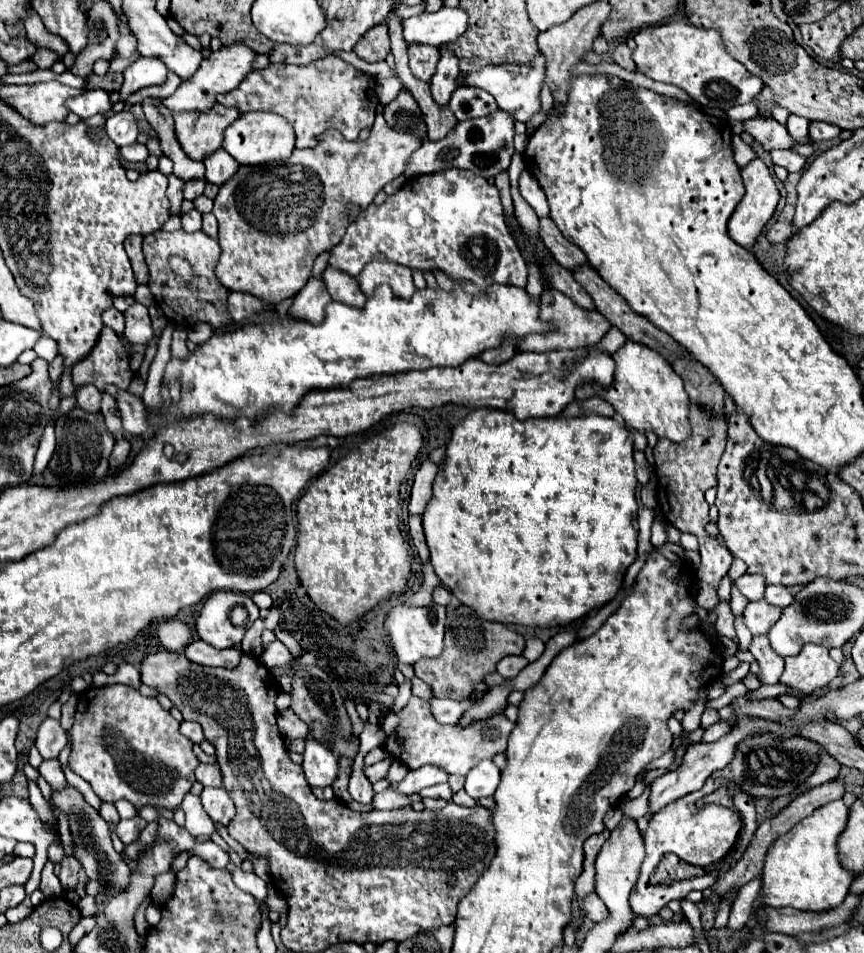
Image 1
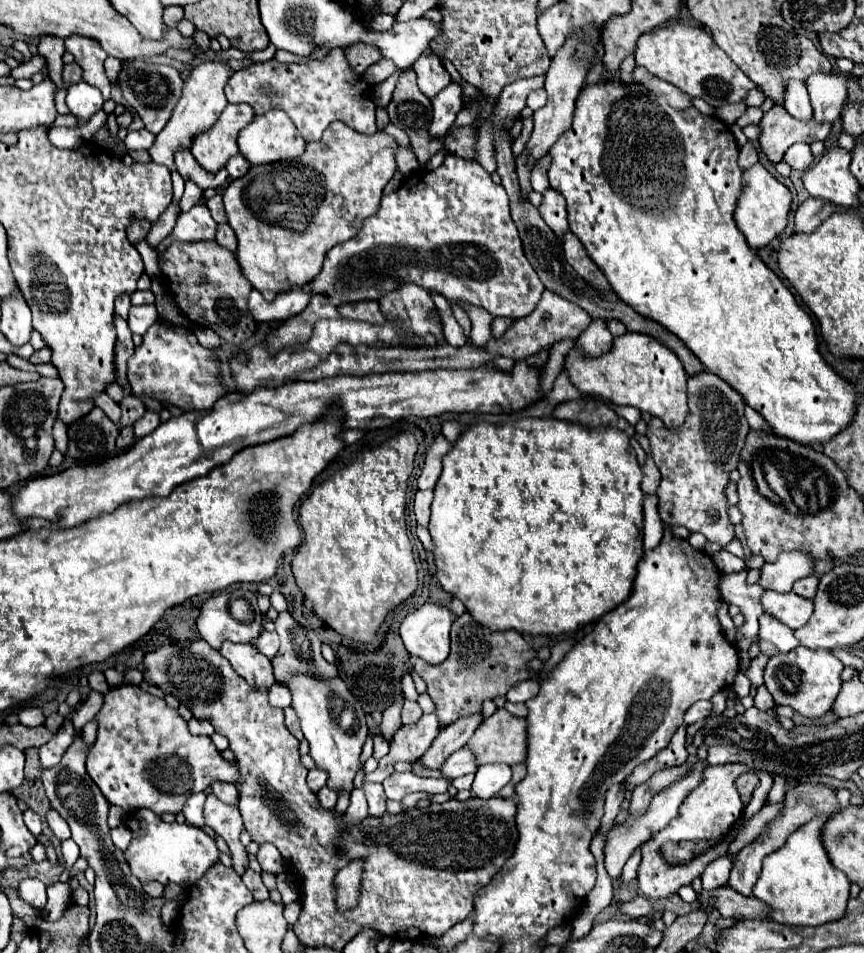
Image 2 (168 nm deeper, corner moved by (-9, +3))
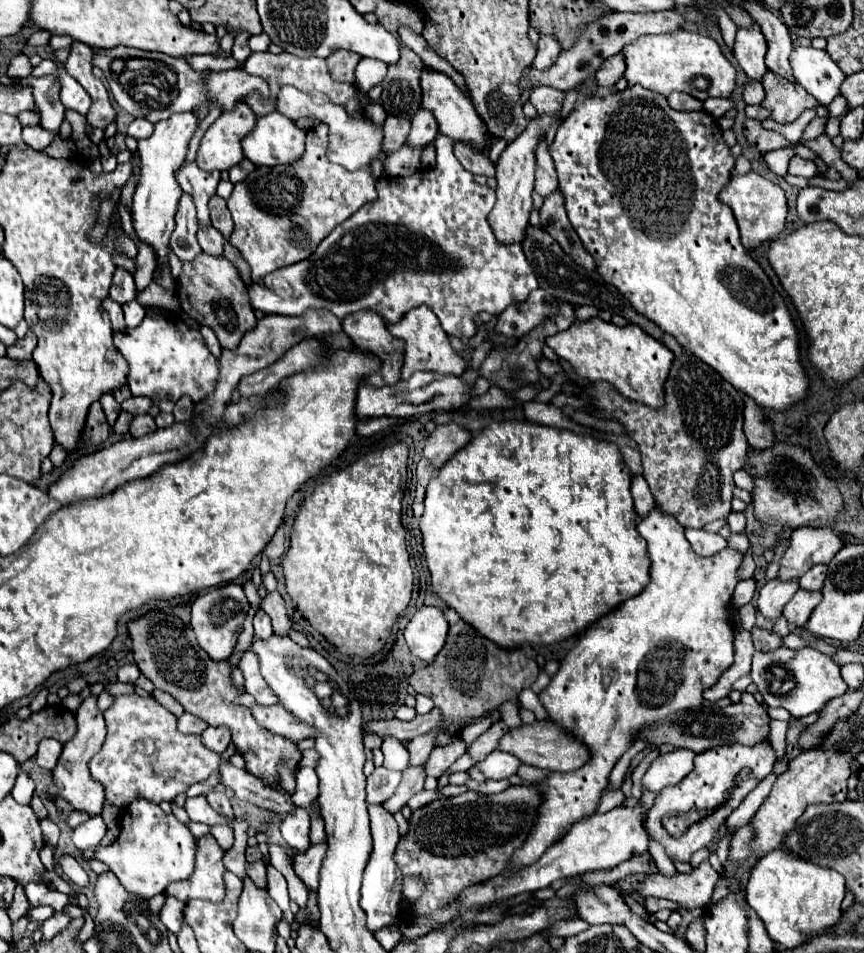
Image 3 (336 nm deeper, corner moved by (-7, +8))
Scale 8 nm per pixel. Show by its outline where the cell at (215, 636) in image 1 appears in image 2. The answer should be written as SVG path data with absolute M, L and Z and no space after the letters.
M245 590L221 592L221 594L205 600L205 604L201 606L199 618L197 618L197 632L215 650L219 650L225 640L251 644L261 632L261 612L255 612L255 620L251 624L241 624L241 622L233 620L229 614L231 598L245 598L247 602L257 606L255 594L245 592Z

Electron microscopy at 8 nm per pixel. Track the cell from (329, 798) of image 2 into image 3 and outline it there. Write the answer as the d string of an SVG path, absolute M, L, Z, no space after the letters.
M319 801L313 803L311 811L305 811L303 807L295 807L293 815L285 815L281 823L281 835L293 849L309 849L309 829L311 829L311 815L319 811Z

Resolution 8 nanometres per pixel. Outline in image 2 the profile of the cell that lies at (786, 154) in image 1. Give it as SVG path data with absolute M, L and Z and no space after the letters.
M793 144L787 152L785 152L785 158L783 158L793 170L799 170L799 172L803 172L803 170L807 170L813 162L815 162L815 158L813 158L813 154L811 154L811 150L809 150L809 144Z

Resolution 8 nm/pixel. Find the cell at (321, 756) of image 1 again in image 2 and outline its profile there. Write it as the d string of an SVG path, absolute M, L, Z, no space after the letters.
M319 768L309 770L307 786L309 786L309 790L311 790L311 792L319 792L319 790L325 786L325 782L327 782L327 774L325 774L325 772L321 772Z

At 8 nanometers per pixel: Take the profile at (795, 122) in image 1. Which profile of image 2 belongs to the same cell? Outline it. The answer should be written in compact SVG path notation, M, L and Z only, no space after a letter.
M787 80L785 82L785 108L797 120L809 120L813 116L807 88L801 80Z

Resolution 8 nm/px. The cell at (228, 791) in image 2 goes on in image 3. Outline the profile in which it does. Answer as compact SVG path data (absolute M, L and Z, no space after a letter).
M211 791L211 793L207 793L207 801L209 801L209 805L211 805L215 811L219 811L221 815L233 817L231 801L229 801L229 797L227 797L223 791Z

